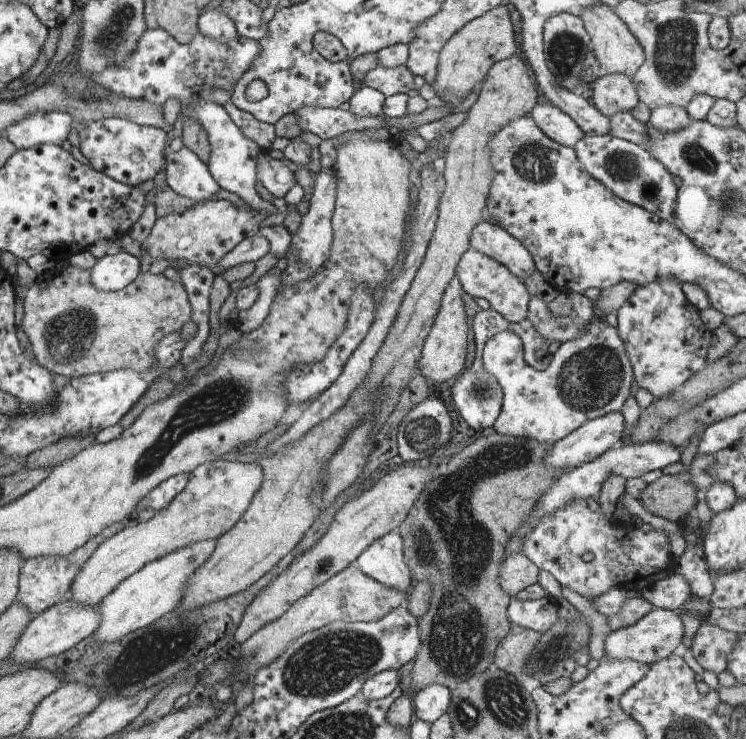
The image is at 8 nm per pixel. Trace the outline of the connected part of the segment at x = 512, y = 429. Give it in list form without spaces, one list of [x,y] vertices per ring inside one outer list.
[[[596,320],[585,324],[577,339],[562,343],[551,364],[539,371],[525,361],[524,343],[512,331],[486,341],[482,352],[486,372],[506,390],[506,410],[493,427],[503,435],[554,444],[585,422],[622,410],[629,398],[633,363],[617,328]]]

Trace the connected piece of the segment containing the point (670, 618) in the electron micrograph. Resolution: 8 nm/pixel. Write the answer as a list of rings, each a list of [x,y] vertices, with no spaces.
[[[654,608],[633,625],[608,633],[604,641],[605,656],[619,661],[630,659],[649,666],[661,661],[670,656],[674,649],[683,642],[685,630],[682,615],[681,611]]]

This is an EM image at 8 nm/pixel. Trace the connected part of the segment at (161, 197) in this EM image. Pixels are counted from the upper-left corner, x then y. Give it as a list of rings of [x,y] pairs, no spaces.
[[[158,171],[156,176],[156,196],[152,197],[152,202],[155,205],[155,210],[158,217],[169,214],[180,214],[190,210],[198,204],[198,201],[182,196],[170,188],[166,184],[166,172]]]

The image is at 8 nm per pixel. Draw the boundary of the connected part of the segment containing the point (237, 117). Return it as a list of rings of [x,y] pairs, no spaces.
[[[231,100],[226,102],[223,107],[232,119],[232,122],[238,126],[246,138],[255,142],[260,150],[271,150],[272,141],[277,136],[273,124],[262,122],[255,116],[252,116],[250,112],[236,108]]]

